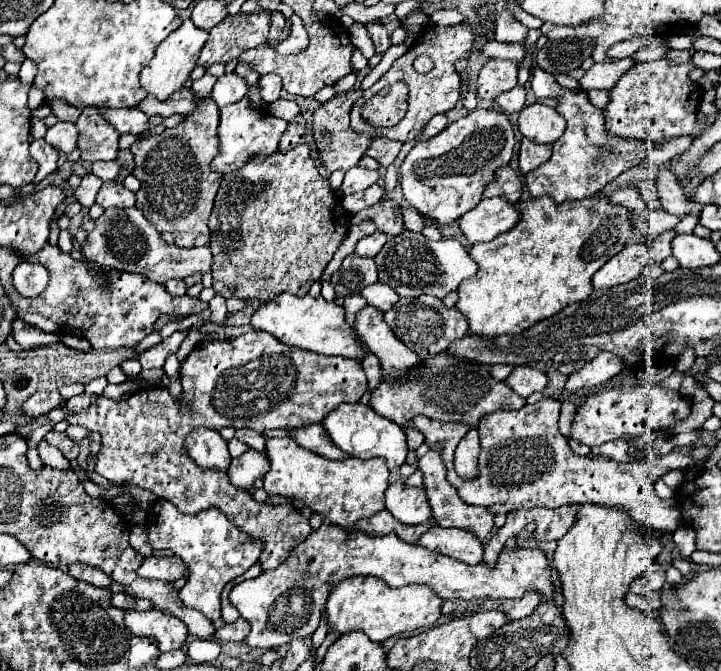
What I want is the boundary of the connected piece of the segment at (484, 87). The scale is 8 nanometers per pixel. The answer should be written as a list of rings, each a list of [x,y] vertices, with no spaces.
[[[489,60],[485,68],[479,72],[477,80],[477,96],[489,102],[503,92],[513,90],[517,84],[517,66],[505,60]]]

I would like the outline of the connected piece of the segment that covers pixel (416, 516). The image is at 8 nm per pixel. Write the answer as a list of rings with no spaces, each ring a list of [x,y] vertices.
[[[403,482],[391,484],[385,490],[385,510],[389,510],[403,524],[421,524],[431,518],[425,490]]]

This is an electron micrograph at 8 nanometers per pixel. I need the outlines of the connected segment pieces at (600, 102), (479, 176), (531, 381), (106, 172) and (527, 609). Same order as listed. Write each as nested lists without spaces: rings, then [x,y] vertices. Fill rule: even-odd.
[[[593,89],[587,92],[589,101],[597,108],[605,110],[609,102],[609,92],[606,90]]]
[[[473,110],[449,124],[437,136],[417,142],[411,148],[399,168],[403,196],[419,214],[439,224],[449,224],[481,200],[481,192],[495,170],[509,164],[513,146],[513,128],[505,114],[495,110]]]
[[[517,366],[505,382],[507,382],[519,396],[527,398],[527,396],[533,394],[533,392],[545,390],[549,378],[547,378],[545,372],[541,372],[541,370],[537,370],[537,368]]]
[[[99,160],[99,162],[95,162],[91,168],[93,168],[95,176],[99,176],[101,180],[113,180],[113,178],[119,176],[123,164],[121,164],[121,160],[109,160],[109,162]]]
[[[531,590],[531,592],[525,592],[525,596],[519,600],[503,600],[499,610],[503,610],[511,620],[519,620],[533,614],[533,610],[541,604],[541,600],[543,600],[541,594]]]

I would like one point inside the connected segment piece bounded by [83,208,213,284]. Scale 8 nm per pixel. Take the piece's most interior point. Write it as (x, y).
(123, 240)

